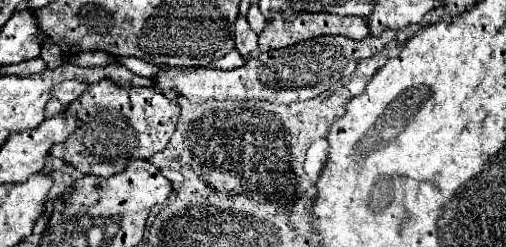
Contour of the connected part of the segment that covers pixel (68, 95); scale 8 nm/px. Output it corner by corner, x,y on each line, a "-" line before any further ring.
61,81
61,83
53,85
51,97
59,99
63,105
69,105
69,103
75,101
85,89
87,89
87,85
81,83
81,81

